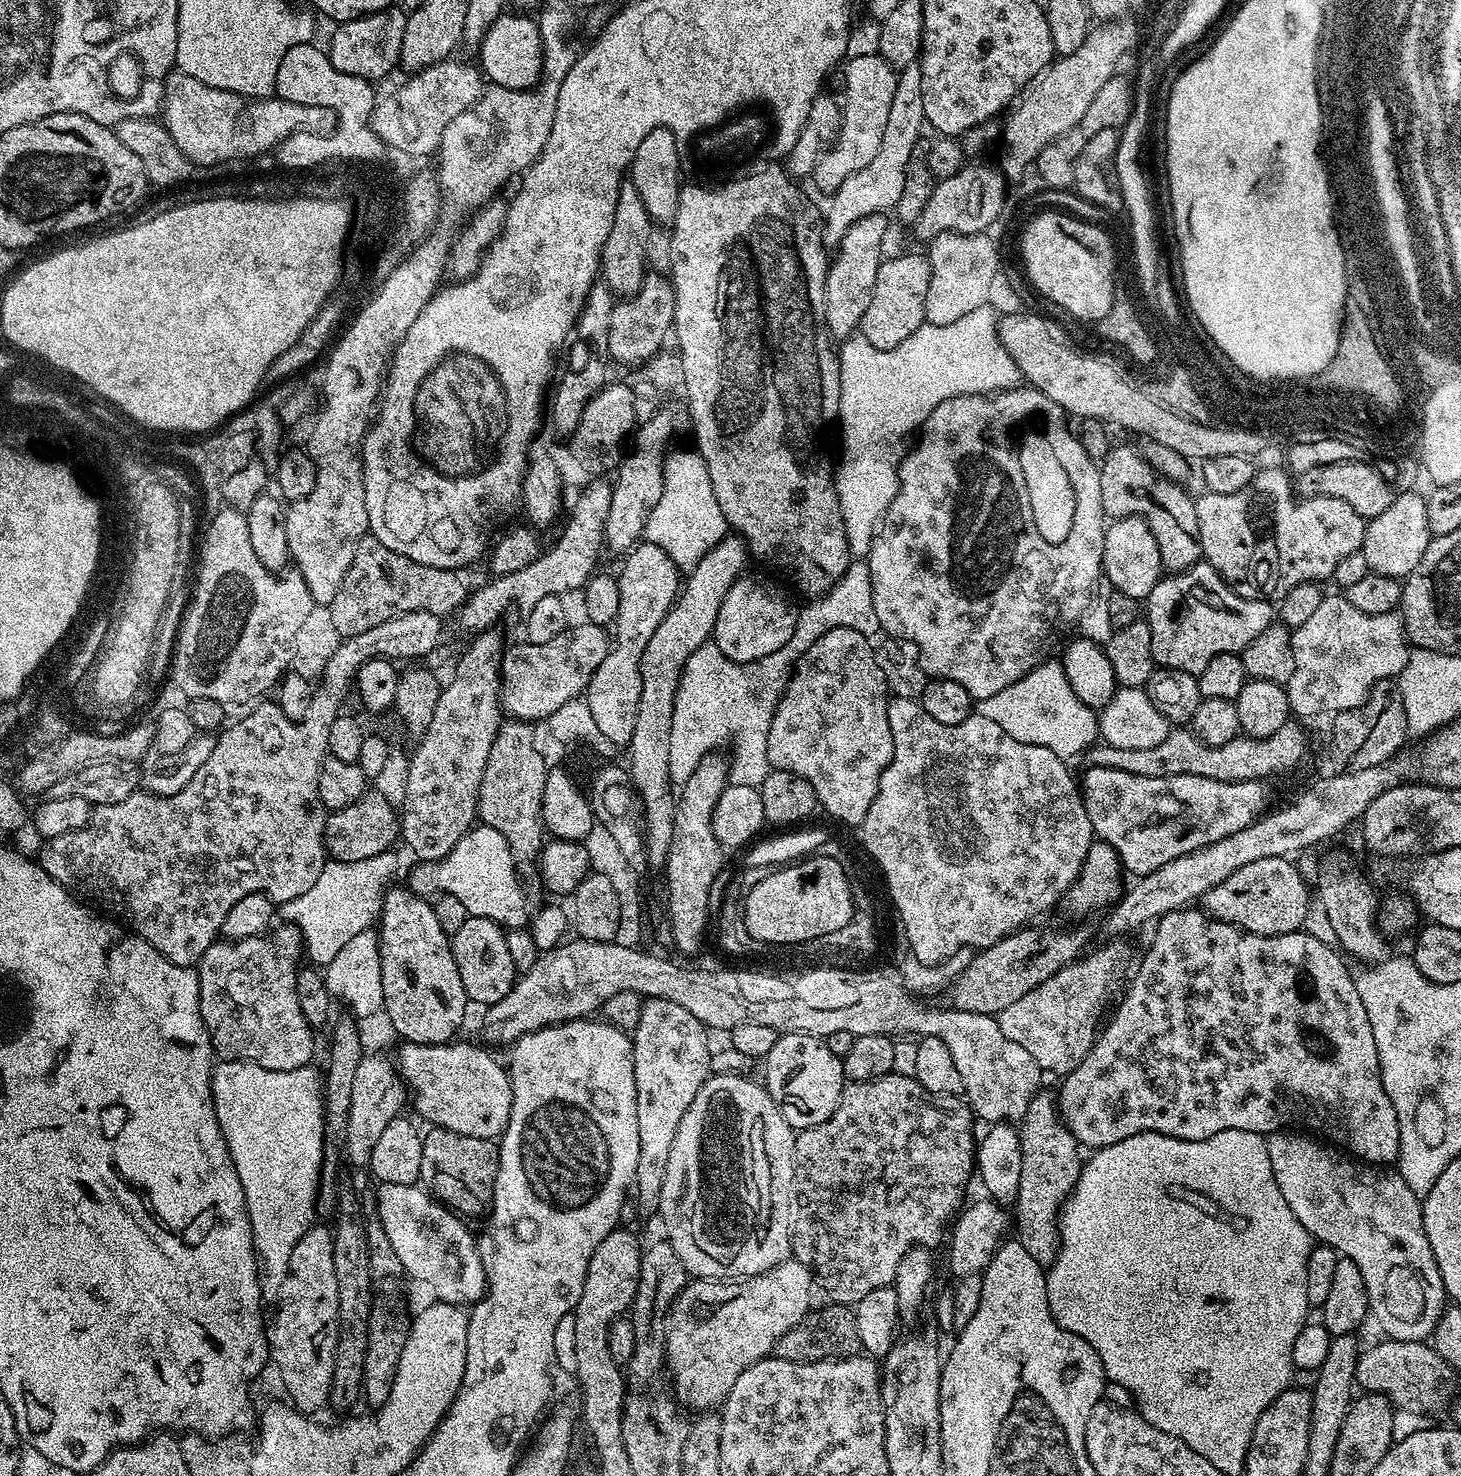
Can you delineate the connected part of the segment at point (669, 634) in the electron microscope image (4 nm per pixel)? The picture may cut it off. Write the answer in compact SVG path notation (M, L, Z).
M726 534L692 567L679 589L674 605L662 618L661 625L650 638L641 658L642 692L634 721L633 737L627 744L628 764L626 771L631 785L639 797L639 811L644 814L642 833L649 865L663 865L670 850L670 838L674 834L676 796L670 778L670 726L674 712L676 687L680 684L680 672L684 663L711 637L722 598L730 594L730 586L745 571L744 563L750 553L744 539Z

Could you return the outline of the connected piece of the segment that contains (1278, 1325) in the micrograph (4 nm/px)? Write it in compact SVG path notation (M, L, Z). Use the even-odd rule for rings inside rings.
M1226 1130L1225 1132L1214 1134L1205 1140L1179 1140L1173 1136L1163 1136L1157 1132L1139 1132L1122 1142L1114 1142L1114 1146L1095 1149L1089 1155L1092 1157L1089 1160L1087 1157L1083 1161L1078 1182L1074 1185L1071 1194L1068 1195L1068 1199L1062 1205L1060 1214L1060 1253L1056 1255L1056 1261L1050 1265L1046 1272L1048 1277L1048 1305L1052 1311L1052 1317L1063 1328L1078 1334L1082 1338L1086 1338L1086 1342L1090 1342L1090 1346L1094 1346L1098 1358L1102 1358L1105 1377L1111 1383L1126 1386L1126 1390L1132 1393L1135 1403L1137 1405L1140 1403L1138 1405L1139 1411L1151 1424L1158 1426L1158 1430L1162 1430L1174 1438L1192 1445L1195 1451L1198 1451L1199 1448L1248 1448L1244 1444L1244 1432L1248 1432L1252 1436L1254 1434L1254 1426L1258 1422L1262 1410L1266 1410L1266 1406L1270 1406L1270 1402L1274 1402L1274 1398L1278 1398L1278 1394L1285 1392L1293 1383L1292 1372L1294 1373L1294 1365L1292 1355L1294 1354L1294 1342L1298 1338L1298 1332L1302 1330L1309 1319L1308 1311L1310 1311L1310 1305L1308 1303L1308 1295L1306 1294L1306 1262L1312 1253L1314 1239L1303 1228L1301 1222L1298 1222L1298 1218L1294 1216L1293 1210L1290 1210L1290 1207L1286 1204L1286 1199L1282 1196L1274 1174L1271 1172L1267 1146L1267 1139L1259 1132Z

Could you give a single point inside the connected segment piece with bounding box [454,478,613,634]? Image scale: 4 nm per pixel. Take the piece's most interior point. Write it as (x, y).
(567, 567)

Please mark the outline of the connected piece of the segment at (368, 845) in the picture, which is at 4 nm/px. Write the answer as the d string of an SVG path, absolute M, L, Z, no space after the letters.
M372 790L359 796L354 803L345 808L337 808L327 813L324 821L324 851L332 860L338 862L362 862L362 858L374 858L374 854L382 854L393 847L392 843L398 840L398 812L392 809L387 795Z

